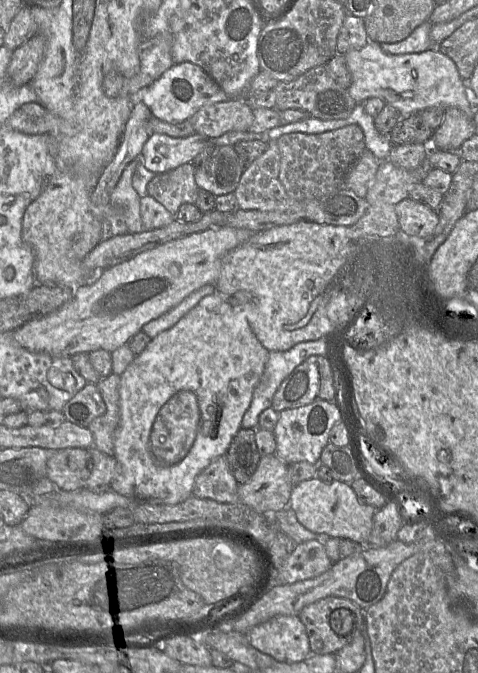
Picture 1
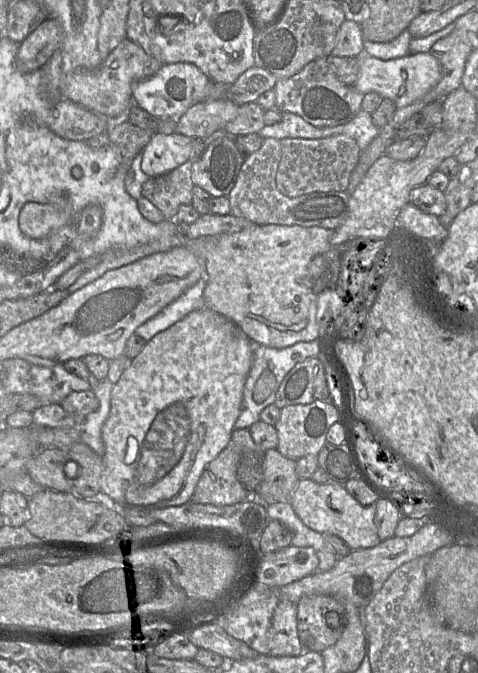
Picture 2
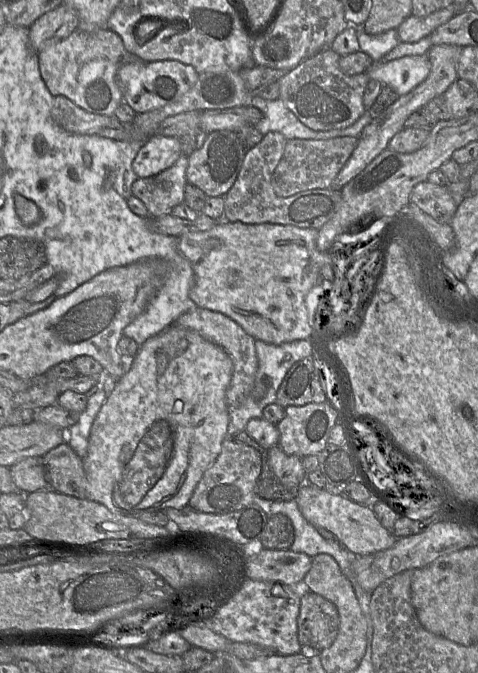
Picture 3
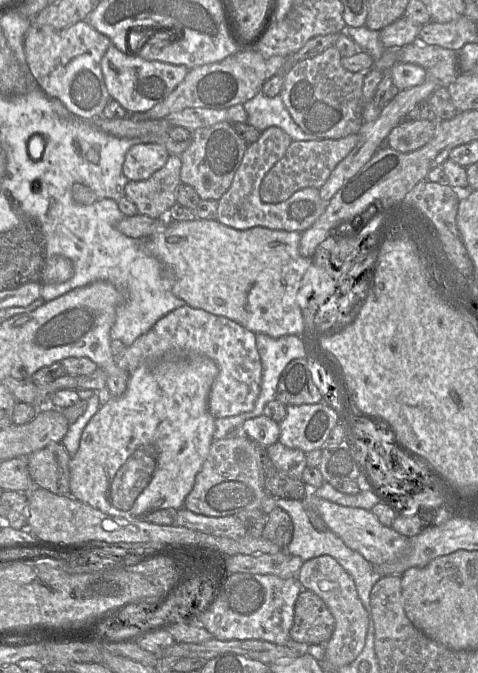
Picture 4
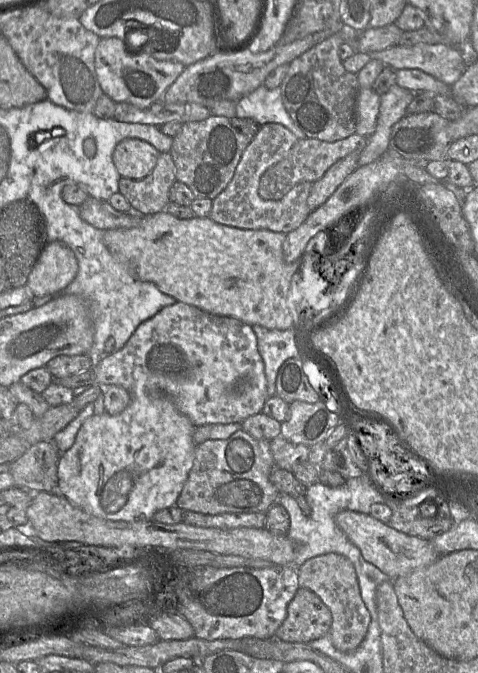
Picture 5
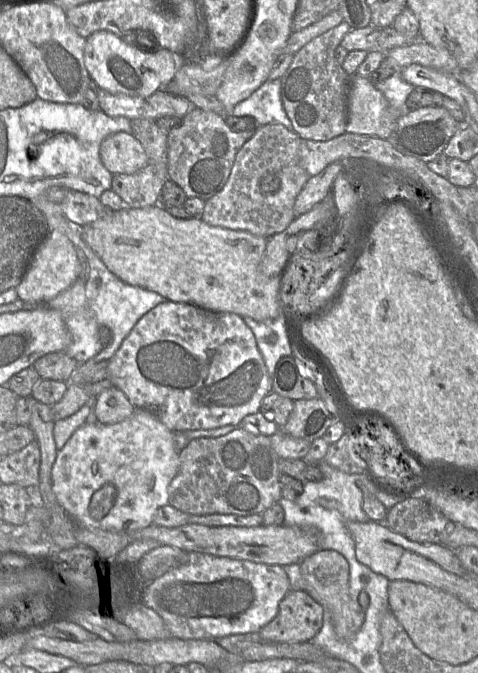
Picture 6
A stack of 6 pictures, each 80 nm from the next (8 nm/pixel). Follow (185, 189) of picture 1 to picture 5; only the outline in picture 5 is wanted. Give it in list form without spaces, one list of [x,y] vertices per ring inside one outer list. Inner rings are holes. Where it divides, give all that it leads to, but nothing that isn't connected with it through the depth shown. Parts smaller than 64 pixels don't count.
[[[161,153],[153,171],[143,179],[121,177],[119,192],[130,203],[133,212],[153,215],[165,211],[169,193],[176,181],[175,165],[170,153]]]

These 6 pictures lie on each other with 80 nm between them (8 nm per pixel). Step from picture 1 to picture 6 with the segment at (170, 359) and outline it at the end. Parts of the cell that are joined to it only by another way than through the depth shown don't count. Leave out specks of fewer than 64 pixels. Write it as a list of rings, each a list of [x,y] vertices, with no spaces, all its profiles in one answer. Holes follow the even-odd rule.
[[[136,410],[127,419],[115,424],[103,424],[96,422],[85,423],[80,426],[67,441],[65,446],[59,450],[53,467],[53,492],[58,503],[78,526],[97,528],[113,532],[136,532],[153,524],[157,510],[169,503],[169,485],[177,475],[180,467],[179,452],[174,445],[174,434],[155,415],[146,410]]]

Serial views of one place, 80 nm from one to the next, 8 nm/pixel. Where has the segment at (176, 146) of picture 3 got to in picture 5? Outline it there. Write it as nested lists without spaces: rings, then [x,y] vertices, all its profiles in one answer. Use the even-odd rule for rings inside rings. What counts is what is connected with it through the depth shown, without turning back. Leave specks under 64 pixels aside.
[[[126,138],[117,144],[112,159],[121,177],[140,180],[153,171],[160,154],[146,141]]]

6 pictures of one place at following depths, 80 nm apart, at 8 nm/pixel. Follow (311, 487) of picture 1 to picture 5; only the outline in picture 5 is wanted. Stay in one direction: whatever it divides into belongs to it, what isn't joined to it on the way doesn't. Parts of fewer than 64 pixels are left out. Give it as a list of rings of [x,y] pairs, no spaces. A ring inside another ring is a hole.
[[[343,510],[336,514],[335,522],[360,550],[363,558],[391,579],[410,574],[416,569],[422,569],[435,562],[439,557],[432,546],[431,540],[406,535],[375,519],[370,514]]]

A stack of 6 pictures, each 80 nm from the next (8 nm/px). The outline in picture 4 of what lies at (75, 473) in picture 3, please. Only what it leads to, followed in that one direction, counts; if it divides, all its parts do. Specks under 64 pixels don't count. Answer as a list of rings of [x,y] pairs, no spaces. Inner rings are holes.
[[[52,442],[28,456],[29,474],[35,486],[62,496],[72,496],[70,461],[72,456],[61,442]]]

